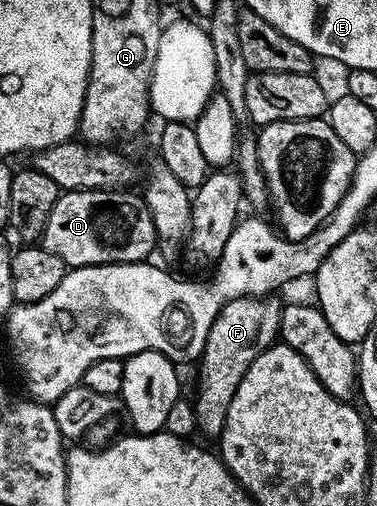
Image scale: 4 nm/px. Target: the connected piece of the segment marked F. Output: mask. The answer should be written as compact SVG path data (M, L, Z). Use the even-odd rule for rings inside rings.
M275 295L243 296L234 298L230 303L224 304L222 310L214 318L204 343L204 352L199 358L200 385L196 388L194 407L196 412L196 426L199 435L219 437L226 422L226 410L230 406L230 398L234 398L234 390L238 390L238 382L242 382L244 375L250 370L250 362L254 358L264 355L264 351L277 343L280 334L281 301L276 301Z

